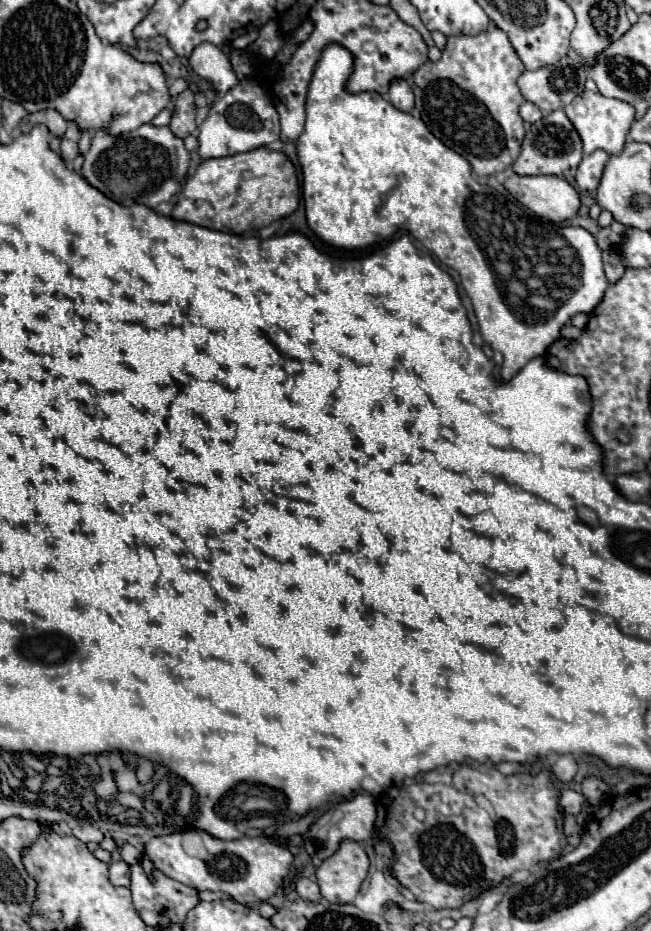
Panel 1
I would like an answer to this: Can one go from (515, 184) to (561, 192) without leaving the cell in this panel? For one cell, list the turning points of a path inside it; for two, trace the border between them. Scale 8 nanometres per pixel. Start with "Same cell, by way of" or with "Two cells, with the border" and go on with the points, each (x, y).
Same cell, by way of (536, 193)

